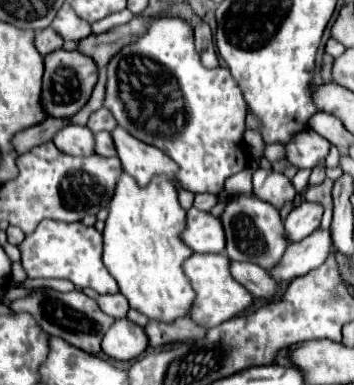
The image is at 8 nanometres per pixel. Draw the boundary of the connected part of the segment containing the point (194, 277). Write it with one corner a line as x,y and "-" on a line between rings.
195,253
183,263
183,271
185,271
187,279
191,281
193,291
197,293
189,317
205,329
215,327
215,325
231,319
233,315
245,311
253,303
251,293
231,277
227,263
229,263
229,257
225,253
219,253
219,255
211,255
211,253
209,255
199,255
199,253

